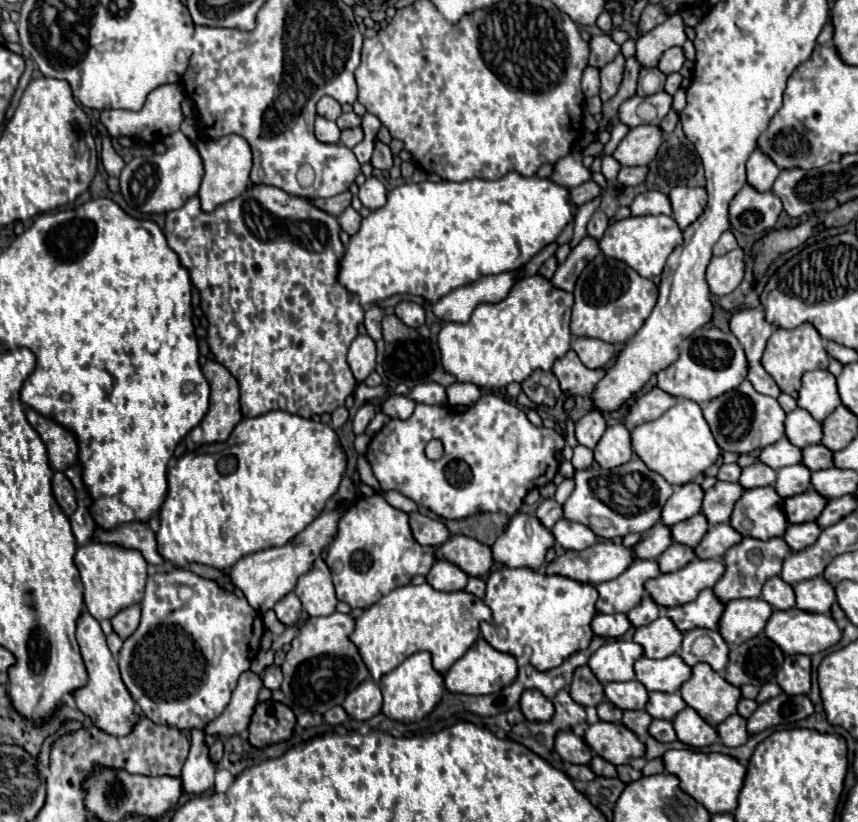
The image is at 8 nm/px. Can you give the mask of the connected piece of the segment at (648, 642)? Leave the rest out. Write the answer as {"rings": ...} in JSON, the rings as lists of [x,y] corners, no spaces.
{"rings":[[[660,616],[654,622],[636,628],[634,640],[644,648],[646,658],[666,658],[680,650],[682,632],[670,618]]]}

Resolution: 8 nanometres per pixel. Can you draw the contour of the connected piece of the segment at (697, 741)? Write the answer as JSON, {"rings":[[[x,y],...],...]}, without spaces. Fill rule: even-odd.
{"rings":[[[684,708],[678,718],[672,720],[674,728],[678,724],[678,740],[684,742],[686,746],[694,746],[694,748],[706,748],[710,746],[712,742],[718,740],[718,734],[716,730],[706,724],[696,710],[692,708]]]}

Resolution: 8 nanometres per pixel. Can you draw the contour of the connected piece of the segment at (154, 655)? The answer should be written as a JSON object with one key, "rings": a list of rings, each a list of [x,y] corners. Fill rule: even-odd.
{"rings":[[[180,568],[148,576],[146,594],[140,606],[140,626],[130,638],[124,640],[124,646],[118,652],[120,674],[128,692],[132,694],[142,714],[154,724],[176,726],[180,730],[204,728],[228,706],[238,676],[250,668],[252,658],[260,650],[260,640],[264,634],[262,616],[246,602],[246,598],[240,598],[234,592],[226,592],[216,582]],[[182,586],[192,590],[188,600],[182,600],[178,594]]]}

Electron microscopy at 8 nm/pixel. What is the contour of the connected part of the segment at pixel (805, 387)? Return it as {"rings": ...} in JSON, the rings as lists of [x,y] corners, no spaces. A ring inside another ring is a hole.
{"rings":[[[812,370],[802,378],[798,406],[808,410],[816,420],[824,420],[840,404],[836,378],[828,370]]]}

